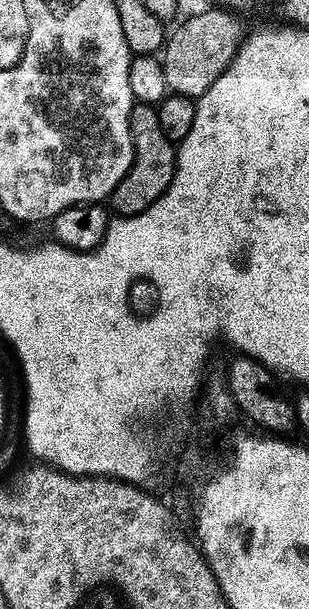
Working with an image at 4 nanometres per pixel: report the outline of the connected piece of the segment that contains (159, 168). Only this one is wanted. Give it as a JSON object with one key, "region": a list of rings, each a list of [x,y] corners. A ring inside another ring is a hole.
{"region":[[[133,102],[130,113],[130,133],[134,145],[132,164],[126,177],[118,181],[110,196],[110,204],[112,203],[113,207],[111,210],[120,217],[137,215],[150,209],[150,205],[154,205],[154,201],[158,201],[158,197],[166,193],[176,172],[177,148],[168,140],[166,133],[162,133],[162,124],[158,122],[158,113],[153,104]]]}

